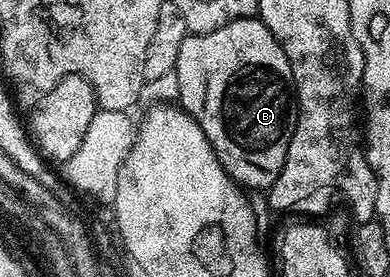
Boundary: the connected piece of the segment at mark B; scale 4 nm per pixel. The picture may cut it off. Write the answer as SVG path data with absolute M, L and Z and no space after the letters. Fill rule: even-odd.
M257 16L237 18L207 34L187 33L184 44L180 44L176 71L179 78L177 101L181 109L198 119L220 164L247 191L269 191L270 186L276 184L276 176L280 176L280 168L284 168L288 144L292 144L292 132L298 123L298 99L294 92L292 68L276 36L272 36L272 32ZM238 74L242 77L242 91L238 94L237 102L234 89L238 86Z

